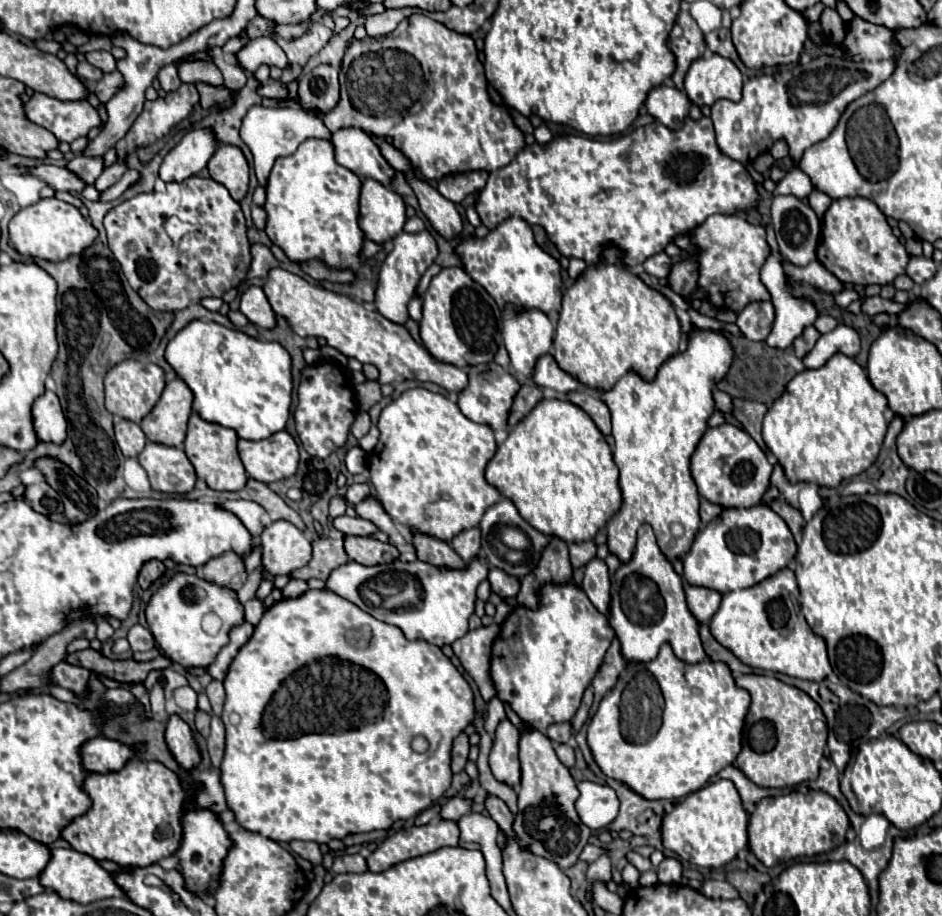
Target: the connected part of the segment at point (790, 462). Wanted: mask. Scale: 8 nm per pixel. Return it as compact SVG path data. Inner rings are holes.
M835 354L823 368L803 370L793 376L785 392L771 404L763 418L763 440L773 456L779 460L791 484L813 482L833 488L841 480L865 472L879 456L887 432L887 420L883 416L885 408L887 398L871 386L863 368L853 358Z

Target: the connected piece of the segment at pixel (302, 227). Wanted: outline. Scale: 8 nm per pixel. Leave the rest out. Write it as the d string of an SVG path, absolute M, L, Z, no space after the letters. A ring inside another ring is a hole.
M309 138L299 144L295 154L275 160L275 166L267 182L267 202L263 206L267 212L265 232L271 238L271 242L283 248L293 262L321 258L331 268L351 268L353 264L361 262L359 250L363 242L363 232L359 230L357 224L359 190L361 190L361 180L351 170L335 162L335 148L331 146L331 142Z

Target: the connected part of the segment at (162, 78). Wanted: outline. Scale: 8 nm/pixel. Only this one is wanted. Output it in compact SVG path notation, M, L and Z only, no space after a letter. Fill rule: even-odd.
M167 64L163 66L159 72L157 72L157 80L161 84L161 88L165 92L173 92L181 86L181 80L179 80L179 74L177 74L177 66L175 64Z

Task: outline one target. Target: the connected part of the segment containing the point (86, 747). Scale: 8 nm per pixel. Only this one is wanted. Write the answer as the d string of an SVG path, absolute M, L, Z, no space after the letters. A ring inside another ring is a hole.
M101 736L89 738L79 748L79 756L83 758L85 772L101 772L101 774L121 770L131 760L131 754L133 748Z

